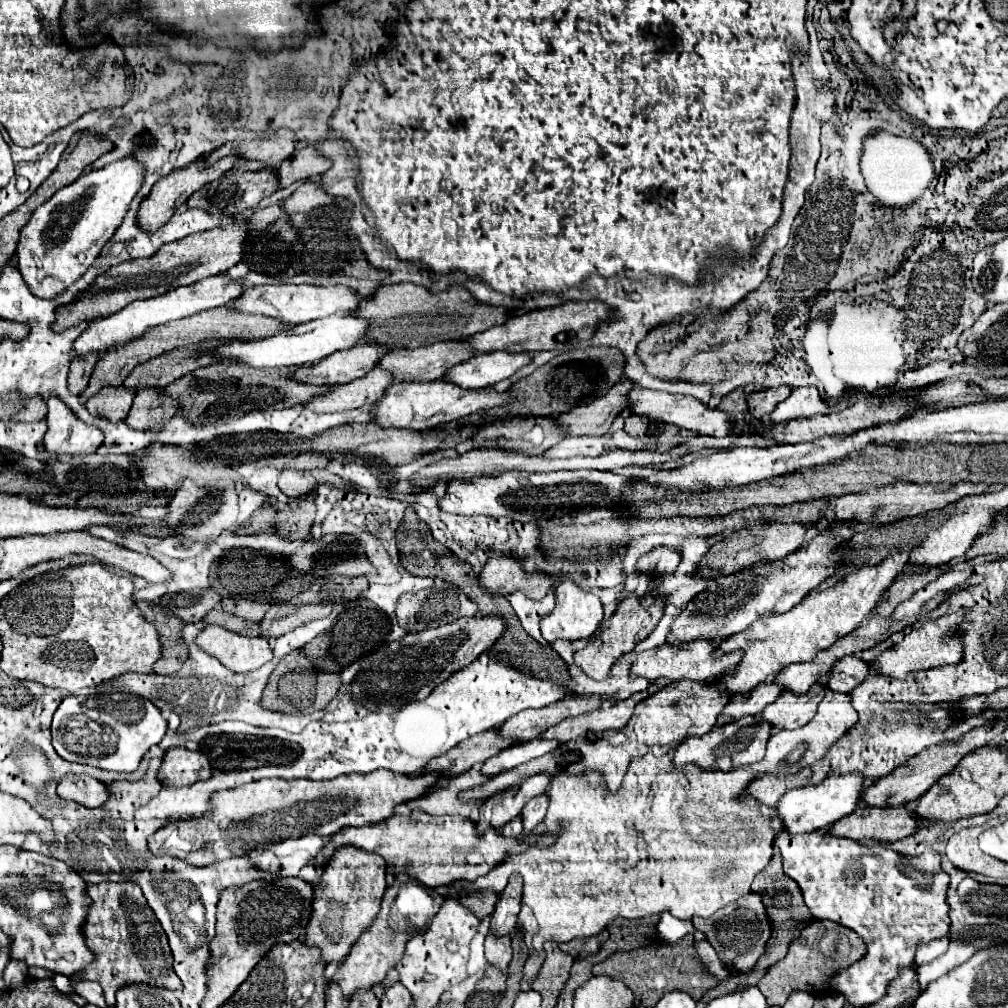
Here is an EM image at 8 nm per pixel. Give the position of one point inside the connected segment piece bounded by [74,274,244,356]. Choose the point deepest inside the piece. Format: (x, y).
(120, 327)

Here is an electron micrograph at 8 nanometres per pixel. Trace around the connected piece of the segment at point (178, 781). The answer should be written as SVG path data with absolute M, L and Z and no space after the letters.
M170 748L158 770L158 782L164 786L190 786L210 776L210 762L202 752Z

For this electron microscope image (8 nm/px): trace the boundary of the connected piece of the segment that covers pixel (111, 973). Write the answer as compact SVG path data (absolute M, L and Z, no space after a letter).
M134 882L88 884L86 896L92 898L90 912L82 924L86 946L94 952L94 964L76 972L80 980L94 980L102 986L108 1006L116 1004L116 990L124 982L152 982L168 990L182 990L180 978L172 970L172 952L166 934L148 906L142 890Z

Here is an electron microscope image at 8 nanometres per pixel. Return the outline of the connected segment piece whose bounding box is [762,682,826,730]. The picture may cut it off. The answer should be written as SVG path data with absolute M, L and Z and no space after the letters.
M820 682L812 684L806 694L790 694L786 690L784 694L780 694L776 702L772 702L762 712L762 718L766 722L772 722L774 728L782 728L782 730L800 728L814 718L820 700L824 698L824 690L826 684Z

